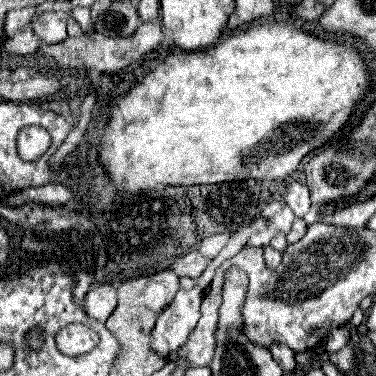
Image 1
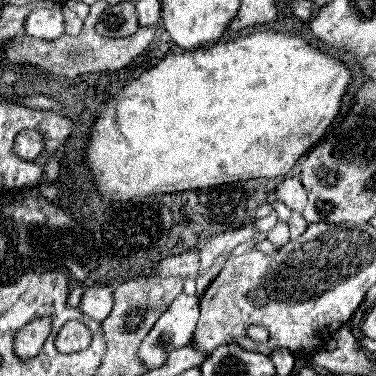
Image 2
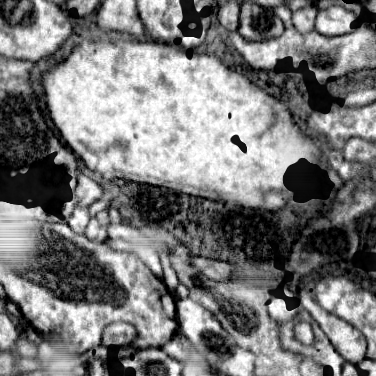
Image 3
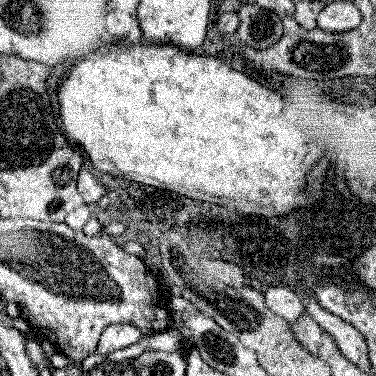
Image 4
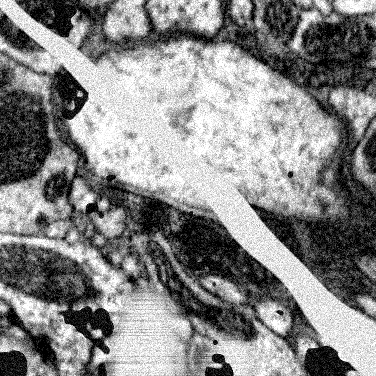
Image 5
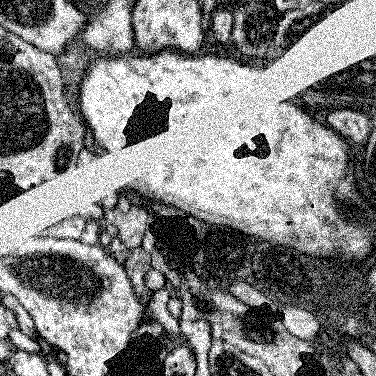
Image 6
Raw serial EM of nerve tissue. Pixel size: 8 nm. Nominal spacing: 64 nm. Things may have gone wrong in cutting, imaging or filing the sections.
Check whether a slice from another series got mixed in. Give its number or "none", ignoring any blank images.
none

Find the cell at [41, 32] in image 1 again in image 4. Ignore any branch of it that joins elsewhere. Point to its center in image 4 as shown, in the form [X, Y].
[338, 17]

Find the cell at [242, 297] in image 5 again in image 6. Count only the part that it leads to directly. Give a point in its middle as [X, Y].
[245, 292]

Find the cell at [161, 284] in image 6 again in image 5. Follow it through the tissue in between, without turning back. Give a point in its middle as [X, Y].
[132, 266]

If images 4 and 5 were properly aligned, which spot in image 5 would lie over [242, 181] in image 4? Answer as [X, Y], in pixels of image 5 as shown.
[249, 173]

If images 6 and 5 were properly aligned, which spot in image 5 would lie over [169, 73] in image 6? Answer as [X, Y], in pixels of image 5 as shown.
[184, 64]

